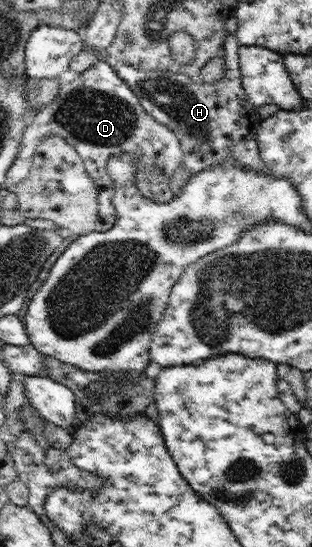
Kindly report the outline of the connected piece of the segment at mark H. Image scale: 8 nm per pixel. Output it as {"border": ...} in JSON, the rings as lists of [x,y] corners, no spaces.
{"border":[[[231,33],[224,38],[221,54],[225,61],[225,75],[210,84],[190,80],[181,72],[140,70],[120,61],[111,61],[116,73],[126,81],[143,109],[176,135],[182,147],[183,164],[192,175],[224,160],[233,160],[241,168],[256,172],[265,170],[257,143],[257,128],[261,117],[257,107],[249,103],[242,86],[240,46],[236,39],[235,34]]]}

